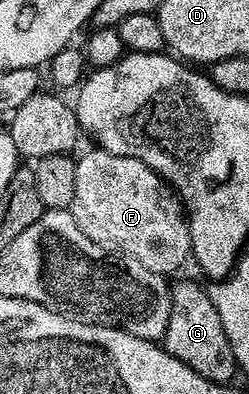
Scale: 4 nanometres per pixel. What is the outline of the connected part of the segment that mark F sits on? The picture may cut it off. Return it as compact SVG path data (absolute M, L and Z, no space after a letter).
M99 146L92 147L84 157L76 160L74 198L70 209L74 222L78 222L82 234L86 234L86 238L96 244L103 244L105 248L130 258L138 258L138 262L142 262L146 270L165 278L171 277L171 272L176 272L184 263L189 263L192 255L188 217L180 197L159 172L146 166L146 162L110 154Z

